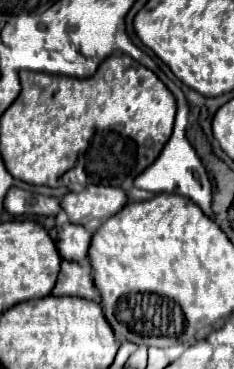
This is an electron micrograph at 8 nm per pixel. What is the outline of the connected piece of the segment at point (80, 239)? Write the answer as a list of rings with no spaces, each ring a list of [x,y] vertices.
[[[62,223],[56,227],[56,249],[60,251],[62,259],[72,259],[76,263],[82,263],[88,259],[88,247],[92,235],[82,227],[74,223]]]

